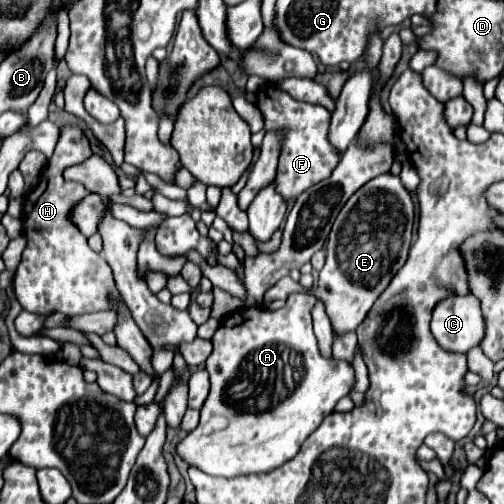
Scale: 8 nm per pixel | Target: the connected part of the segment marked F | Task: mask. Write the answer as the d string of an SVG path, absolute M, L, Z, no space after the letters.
M271 82L259 90L257 100L259 110L265 118L265 130L285 130L285 142L279 156L279 170L277 170L277 192L285 198L297 198L309 186L327 178L339 162L339 154L327 140L329 130L329 116L331 112L323 106L297 102L289 94L277 90Z

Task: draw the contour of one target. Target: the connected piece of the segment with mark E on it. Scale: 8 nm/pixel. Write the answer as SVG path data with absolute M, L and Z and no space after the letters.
M391 172L369 180L341 208L325 246L327 262L319 272L319 284L313 292L325 304L333 332L345 334L365 320L383 288L407 262L413 222L415 204L411 192Z

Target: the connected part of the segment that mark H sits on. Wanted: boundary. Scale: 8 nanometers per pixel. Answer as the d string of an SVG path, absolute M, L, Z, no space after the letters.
M63 126L59 144L49 158L47 168L43 170L41 182L25 198L23 234L27 236L27 248L15 272L15 294L19 304L27 312L61 312L65 316L77 316L85 312L109 310L109 294L113 294L117 300L121 298L115 288L109 264L103 260L101 254L93 252L87 246L87 238L69 220L69 210L89 192L83 188L83 184L65 182L61 174L67 166L81 164L89 156L91 148L83 132L75 126Z

